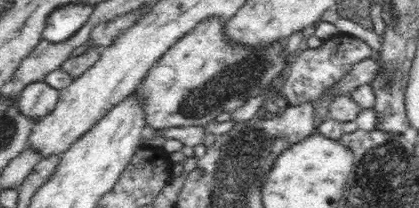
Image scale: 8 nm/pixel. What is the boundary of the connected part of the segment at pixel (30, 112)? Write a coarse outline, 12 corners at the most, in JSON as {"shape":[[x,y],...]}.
{"shape":[[44,80],[18,97],[21,113],[37,122],[55,109],[59,90]]}

